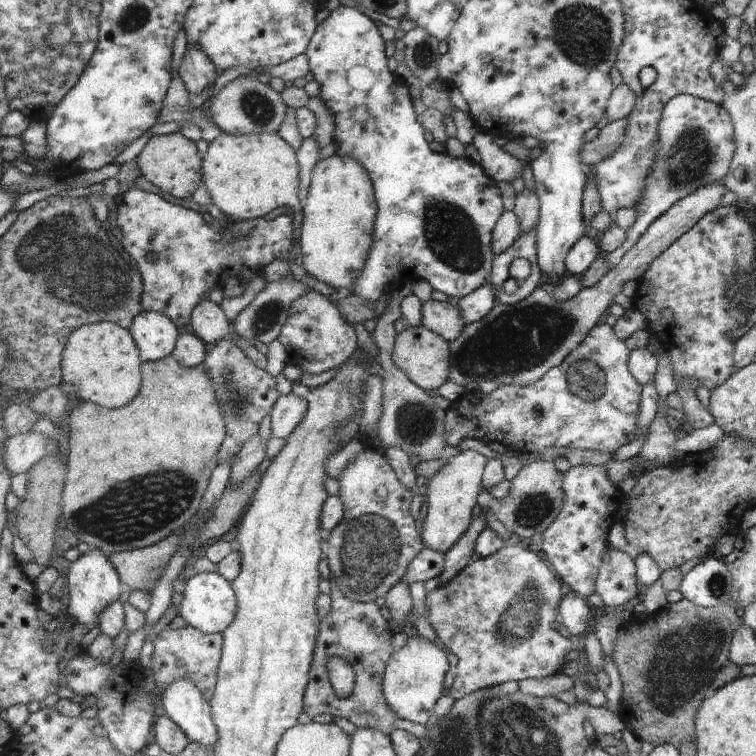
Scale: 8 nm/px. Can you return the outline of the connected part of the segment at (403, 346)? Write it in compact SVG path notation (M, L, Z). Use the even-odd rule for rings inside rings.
M408 326L405 331L398 332L396 364L424 390L437 392L452 378L452 344L443 335L426 326Z

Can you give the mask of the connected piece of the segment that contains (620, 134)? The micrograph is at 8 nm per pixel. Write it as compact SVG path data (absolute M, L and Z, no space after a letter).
M626 119L609 122L599 130L596 138L582 146L580 150L582 162L592 166L612 156L618 150L618 146L624 142L624 134L626 134Z

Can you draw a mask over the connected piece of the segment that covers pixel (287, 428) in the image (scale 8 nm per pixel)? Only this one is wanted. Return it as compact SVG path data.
M293 392L289 395L281 395L271 416L273 436L290 438L304 422L308 408L310 408L308 400L294 396Z

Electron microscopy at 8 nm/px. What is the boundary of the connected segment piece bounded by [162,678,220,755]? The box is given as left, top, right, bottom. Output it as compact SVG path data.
M184 678L172 684L162 699L167 715L181 727L191 742L204 744L213 755L220 740L220 730L215 722L213 708L204 698L198 684Z

